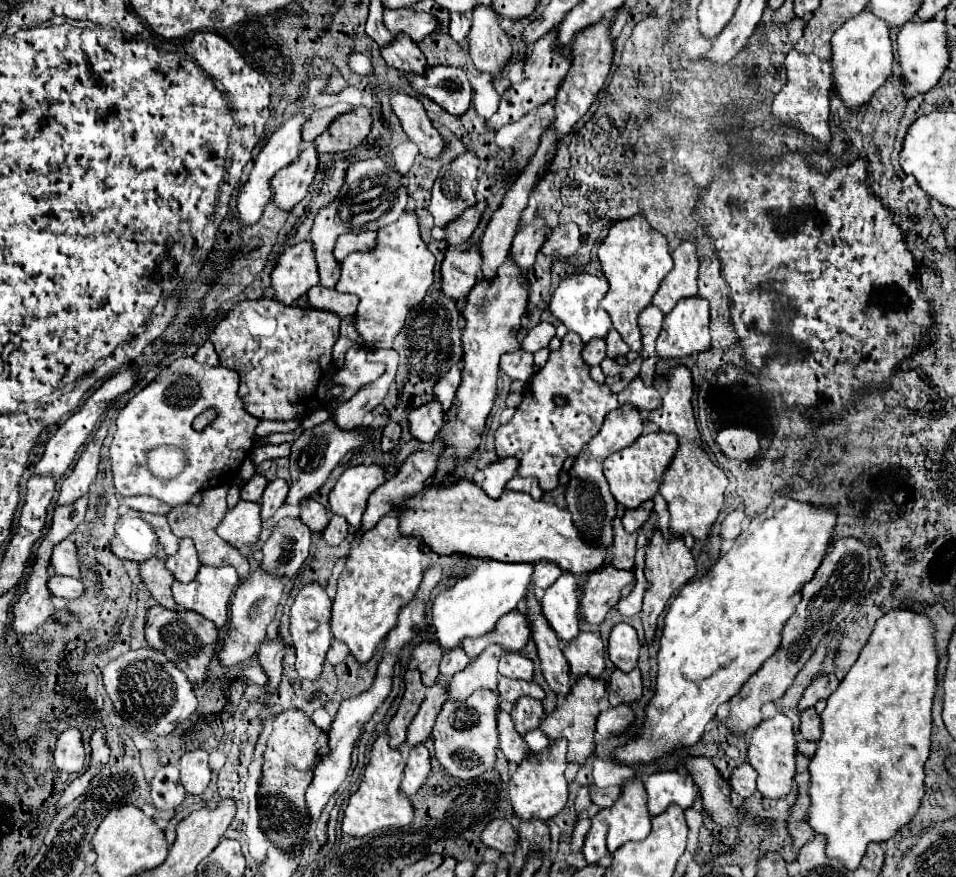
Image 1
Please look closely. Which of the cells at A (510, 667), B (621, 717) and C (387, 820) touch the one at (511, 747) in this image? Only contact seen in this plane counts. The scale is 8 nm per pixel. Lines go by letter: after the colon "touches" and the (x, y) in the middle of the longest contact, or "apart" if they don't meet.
A: apart
B: apart
C: apart

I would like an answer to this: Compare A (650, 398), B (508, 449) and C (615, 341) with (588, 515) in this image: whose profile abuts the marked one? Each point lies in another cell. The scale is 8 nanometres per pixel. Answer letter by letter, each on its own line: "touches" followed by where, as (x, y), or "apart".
A: touches (633, 405)
B: touches (598, 431)
C: apart

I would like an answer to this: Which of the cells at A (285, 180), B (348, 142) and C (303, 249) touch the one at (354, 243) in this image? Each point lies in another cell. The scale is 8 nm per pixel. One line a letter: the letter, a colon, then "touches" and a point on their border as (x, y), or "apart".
A: apart
B: apart
C: apart

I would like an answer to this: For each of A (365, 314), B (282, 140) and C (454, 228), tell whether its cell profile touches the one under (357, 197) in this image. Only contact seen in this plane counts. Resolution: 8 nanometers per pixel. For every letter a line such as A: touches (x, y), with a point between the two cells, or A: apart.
A: touches (391, 222)
B: apart
C: apart

